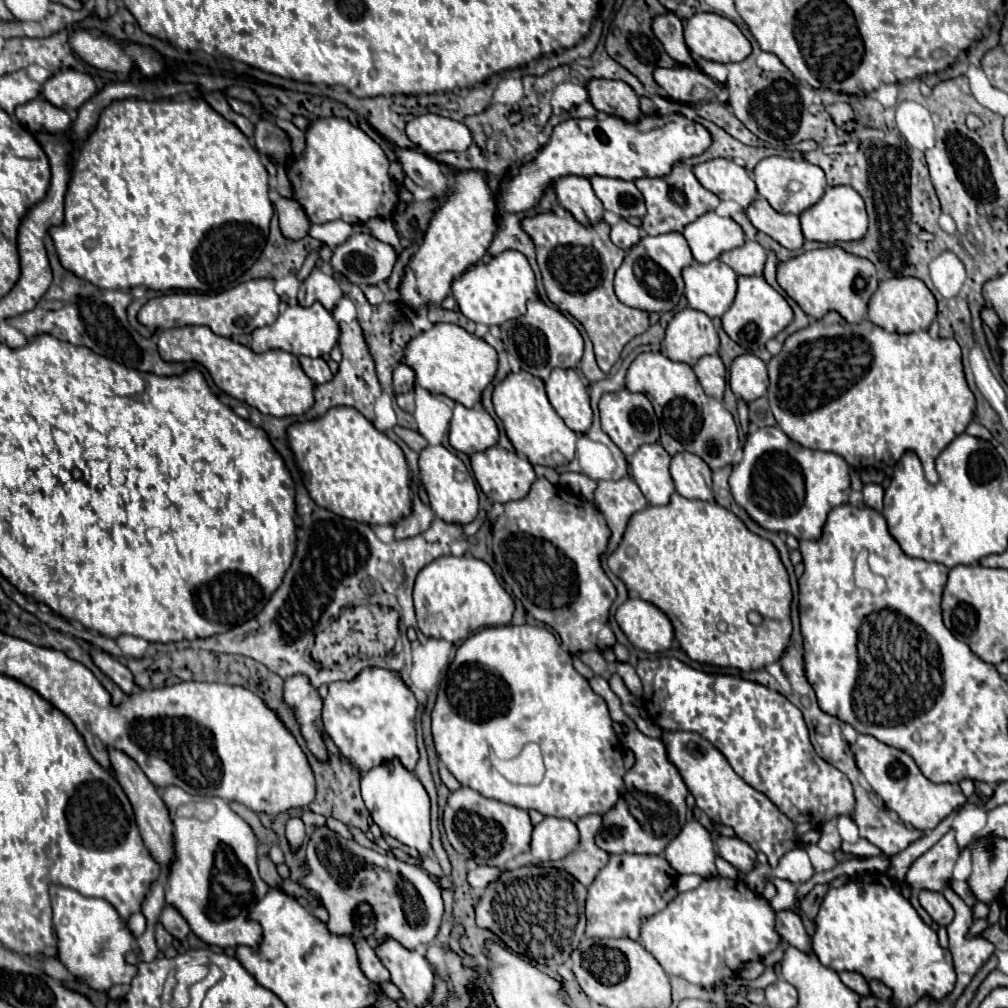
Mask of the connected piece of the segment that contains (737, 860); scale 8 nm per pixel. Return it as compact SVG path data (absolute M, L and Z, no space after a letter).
M716 837L716 847L718 847L718 855L722 859L726 859L730 865L734 865L736 869L742 871L750 871L756 863L756 851L742 841L740 837Z

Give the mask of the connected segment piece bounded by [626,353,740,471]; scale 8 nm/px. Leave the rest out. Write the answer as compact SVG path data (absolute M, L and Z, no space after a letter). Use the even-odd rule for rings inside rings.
M642 353L628 369L626 389L650 399L656 417L660 419L660 443L672 457L682 451L694 453L704 459L712 471L732 463L740 445L734 417L722 401L704 393L692 367L686 363L674 363L662 353Z

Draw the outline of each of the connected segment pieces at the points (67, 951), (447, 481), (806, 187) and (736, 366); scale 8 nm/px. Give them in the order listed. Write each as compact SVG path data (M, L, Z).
M58 885L50 887L50 897L58 935L58 953L68 971L98 991L108 991L116 983L130 983L136 975L136 967L128 965L124 955L132 949L132 933L128 925L120 921L116 909L104 899L84 897L74 889Z
M428 445L420 453L420 471L422 471L422 485L428 493L430 509L438 519L446 523L456 523L456 525L468 525L476 519L478 515L476 481L454 453L450 453L442 445L436 445L436 447Z
M768 157L762 159L756 169L752 171L752 179L756 183L758 195L764 197L770 207L778 213L784 215L802 215L806 209L810 209L812 205L816 205L822 195L826 193L826 177L824 171L804 159L794 161L794 159L786 159L786 157Z
M752 353L736 357L730 365L730 387L746 403L764 397L768 393L766 363Z

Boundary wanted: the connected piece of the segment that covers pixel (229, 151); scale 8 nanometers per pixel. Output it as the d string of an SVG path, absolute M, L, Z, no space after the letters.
M122 99L122 101L114 101L102 111L96 131L86 139L84 147L80 147L72 167L72 177L68 183L64 223L60 227L52 227L50 237L56 245L62 267L80 279L90 281L92 285L100 289L130 291L132 287L142 285L152 291L182 289L182 291L198 291L204 295L218 295L222 291L232 289L236 281L262 255L262 249L268 239L268 225L272 215L274 215L274 209L268 199L268 173L260 161L260 153L236 125L232 125L222 115L218 115L204 99L198 99L194 103Z

